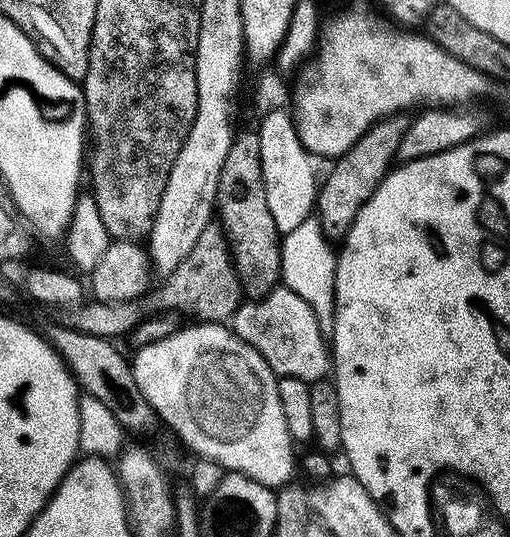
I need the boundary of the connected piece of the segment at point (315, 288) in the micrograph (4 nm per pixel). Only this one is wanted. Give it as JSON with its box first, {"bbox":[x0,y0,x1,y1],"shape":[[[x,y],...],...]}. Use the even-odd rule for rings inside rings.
{"bbox":[280,218,338,334],"shape":[[[316,218],[299,222],[295,230],[284,233],[281,241],[280,283],[303,298],[318,319],[325,334],[332,333],[335,318],[335,274],[337,273],[338,253],[334,245],[325,237],[321,223]]]}

